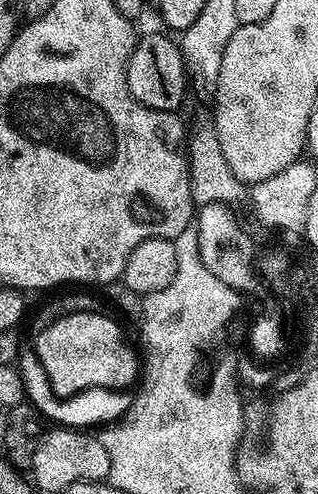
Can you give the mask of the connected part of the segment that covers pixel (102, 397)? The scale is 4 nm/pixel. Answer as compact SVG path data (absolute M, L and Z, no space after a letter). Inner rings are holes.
M21 349L16 366L22 374L27 401L45 419L50 418L54 420L52 421L53 423L61 427L72 427L80 430L83 428L94 428L96 424L112 424L119 421L128 412L129 406L131 406L133 395L123 389L91 388L65 398L56 395L49 384L49 379L46 378L45 368L37 358L35 349Z

